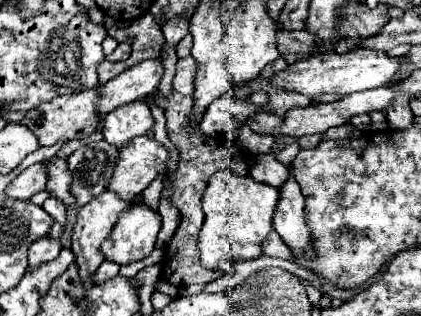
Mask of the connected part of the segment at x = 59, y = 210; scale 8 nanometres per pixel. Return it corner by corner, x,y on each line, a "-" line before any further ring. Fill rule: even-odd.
49,196
43,202
43,210
47,210
47,214
53,218
53,226
51,226
49,236
59,238
61,230
63,230
63,224
65,224
65,206
63,206
63,202
59,202
59,198

